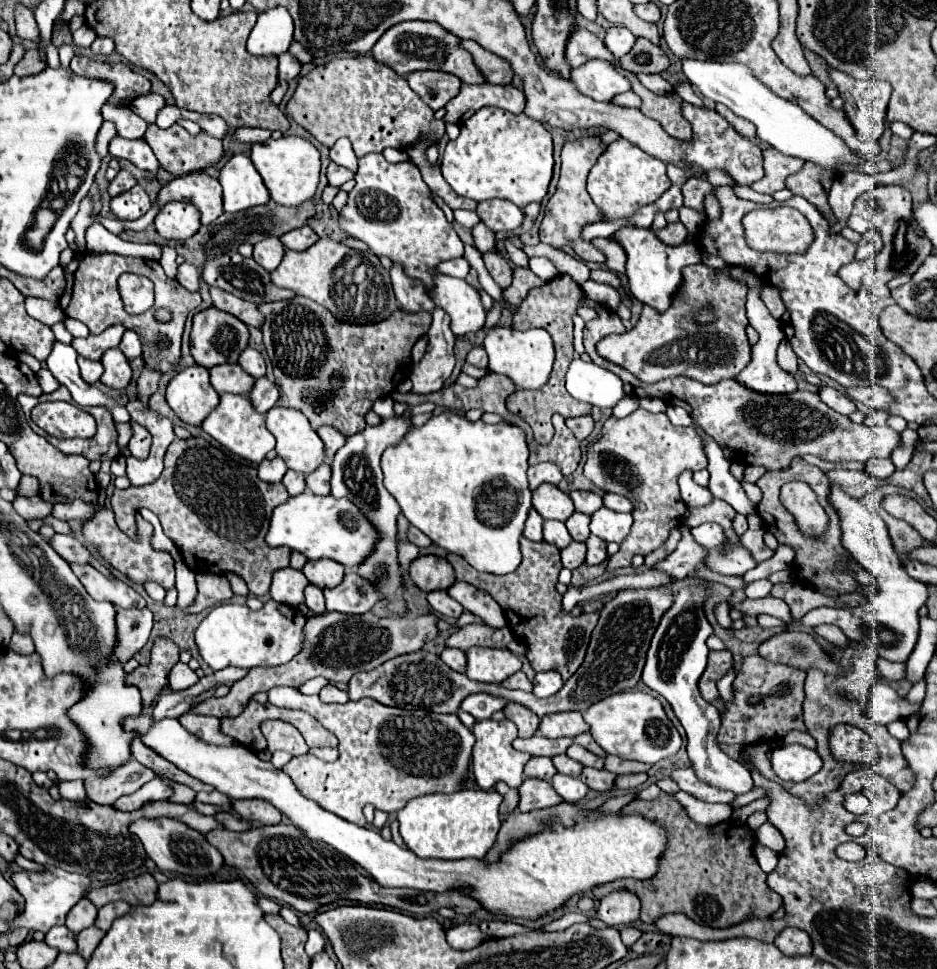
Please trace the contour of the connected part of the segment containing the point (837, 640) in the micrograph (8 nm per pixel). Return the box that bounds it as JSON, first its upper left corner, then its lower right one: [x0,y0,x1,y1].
[813,624,847,646]

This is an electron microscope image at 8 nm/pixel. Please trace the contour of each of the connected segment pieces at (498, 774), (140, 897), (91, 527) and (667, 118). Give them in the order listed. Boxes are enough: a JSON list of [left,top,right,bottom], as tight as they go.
[[471,720,531,790],[87,874,157,906],[83,508,175,590],[621,70,693,142]]

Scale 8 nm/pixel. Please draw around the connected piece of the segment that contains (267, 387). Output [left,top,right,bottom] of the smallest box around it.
[249,376,279,414]

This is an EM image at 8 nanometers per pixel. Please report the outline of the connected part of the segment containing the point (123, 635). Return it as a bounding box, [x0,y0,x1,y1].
[115,608,153,664]

